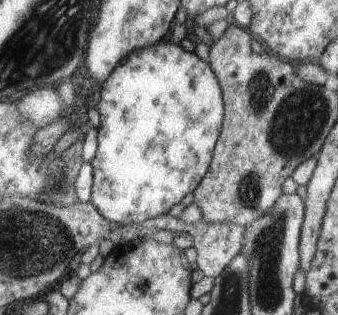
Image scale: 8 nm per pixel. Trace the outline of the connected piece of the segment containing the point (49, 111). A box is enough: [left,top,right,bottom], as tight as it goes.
[18,87,63,129]

